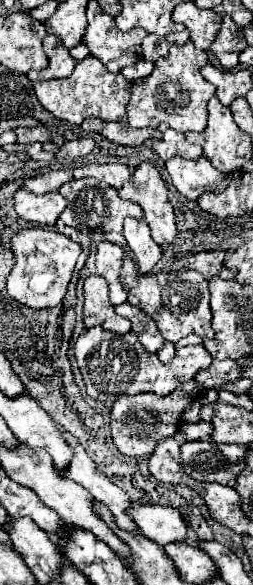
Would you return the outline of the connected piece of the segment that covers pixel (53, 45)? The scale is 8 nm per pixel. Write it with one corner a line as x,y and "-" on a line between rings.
46,35
44,37
44,53
48,55
48,67
44,71
30,71
28,79
30,81
44,81
44,79
64,79
70,77
76,59
68,53
68,49
62,45
62,41
56,35

